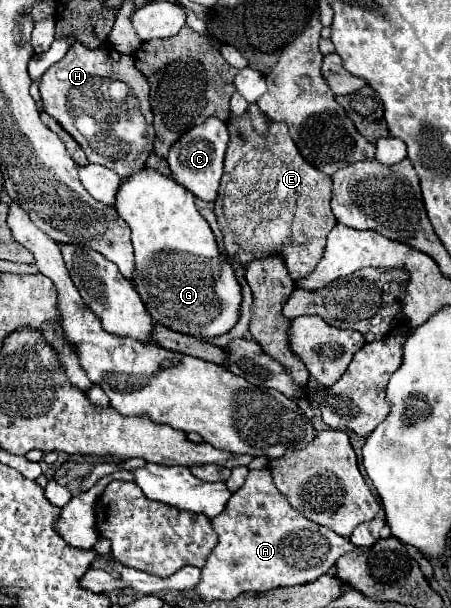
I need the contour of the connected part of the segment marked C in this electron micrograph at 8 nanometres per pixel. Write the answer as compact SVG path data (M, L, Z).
M207 118L203 124L193 126L183 134L183 138L179 138L179 142L175 142L175 146L171 146L167 154L171 176L189 192L193 192L197 198L205 202L213 202L217 196L219 180L223 176L223 158L225 158L227 142L229 142L227 122L219 118Z

